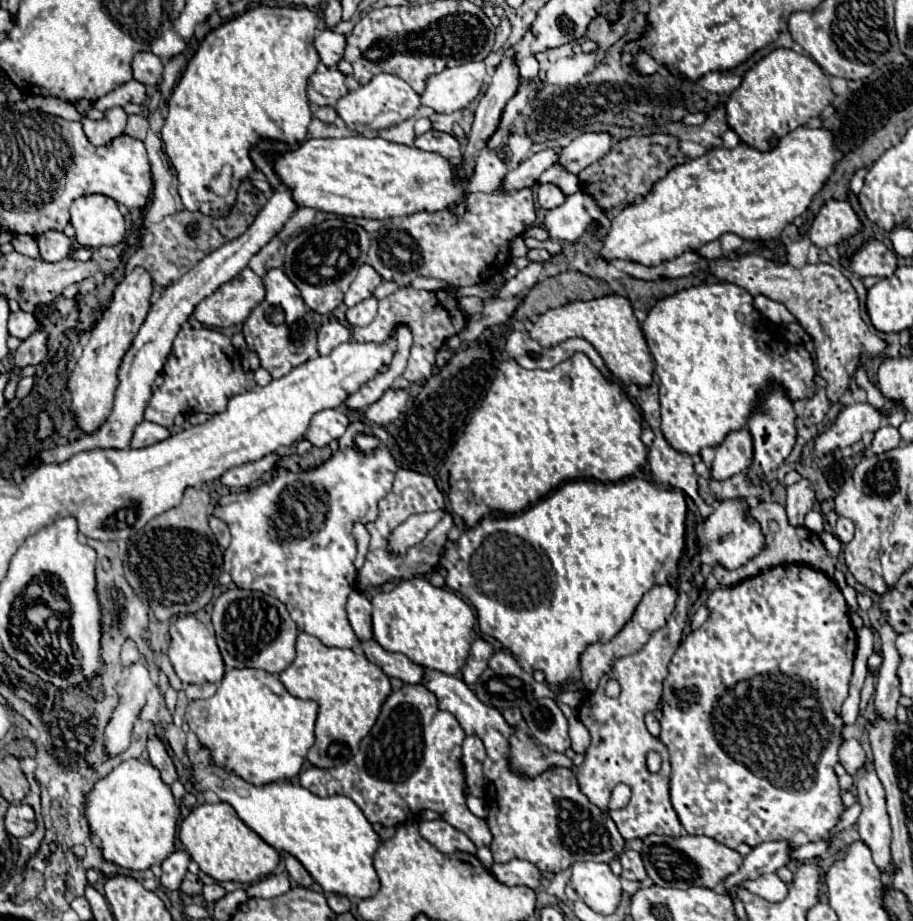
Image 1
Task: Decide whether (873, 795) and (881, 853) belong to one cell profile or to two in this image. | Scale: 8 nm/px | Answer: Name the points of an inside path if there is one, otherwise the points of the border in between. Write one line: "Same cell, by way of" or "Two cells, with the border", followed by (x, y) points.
Same cell, by way of (879, 824)

